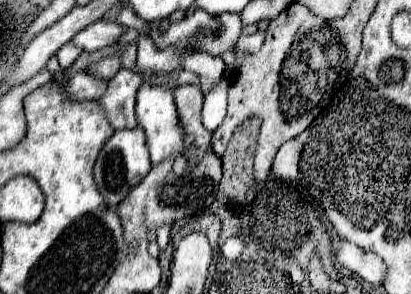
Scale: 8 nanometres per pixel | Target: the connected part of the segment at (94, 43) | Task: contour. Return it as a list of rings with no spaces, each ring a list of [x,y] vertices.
[[[93,22],[77,36],[73,36],[73,44],[83,48],[85,52],[95,52],[107,46],[113,46],[123,36],[123,26],[117,22]]]

